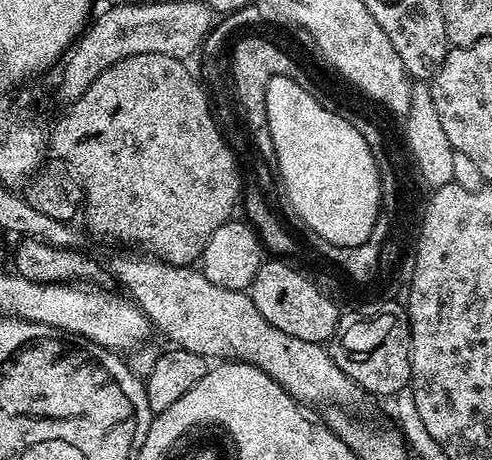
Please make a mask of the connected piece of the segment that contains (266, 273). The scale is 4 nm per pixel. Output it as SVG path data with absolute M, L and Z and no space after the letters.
M263 262L262 268L250 282L248 293L256 309L260 309L263 317L276 329L292 337L300 337L300 341L325 344L334 335L340 310L308 276L301 275L296 268L286 263L289 262Z

